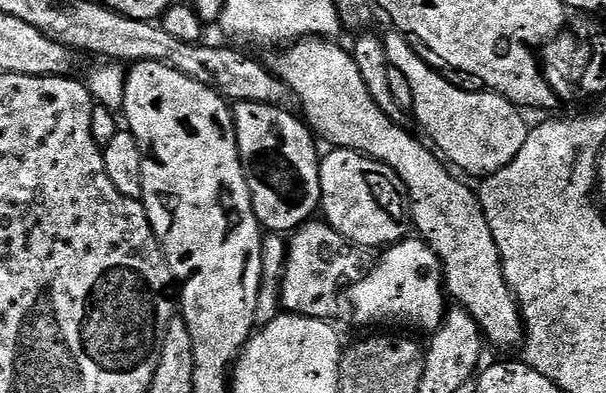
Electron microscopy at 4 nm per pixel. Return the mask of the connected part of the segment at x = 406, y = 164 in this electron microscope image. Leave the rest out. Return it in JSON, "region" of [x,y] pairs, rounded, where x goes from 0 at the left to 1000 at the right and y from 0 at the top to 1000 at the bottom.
{"region":[[[508,92],[485,104],[472,125],[469,142],[446,155],[444,170],[459,193],[462,209],[480,232],[482,247],[500,272],[498,293],[515,338],[528,359],[541,356],[541,369],[556,377],[581,377],[586,387],[597,387],[612,397],[622,412],[642,422],[662,453],[672,491],[673,537],[680,565],[690,585],[686,590],[710,623],[721,646],[731,682],[731,720],[736,746],[752,761],[759,781],[769,786],[782,809],[792,847],[800,858],[805,878],[818,875],[823,885],[843,885],[865,863],[861,796],[850,753],[832,712],[830,669],[825,667],[825,639],[814,613],[812,585],[807,583],[800,555],[799,529],[792,496],[777,473],[757,468],[743,450],[734,417],[723,394],[708,387],[685,349],[677,346],[663,323],[663,313],[649,308],[635,293],[616,260],[616,239],[602,229],[602,206],[596,198],[596,178],[589,178],[589,158],[578,130],[573,132],[563,115],[553,112],[551,99]]]}

